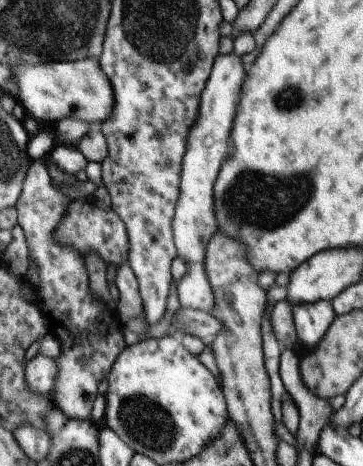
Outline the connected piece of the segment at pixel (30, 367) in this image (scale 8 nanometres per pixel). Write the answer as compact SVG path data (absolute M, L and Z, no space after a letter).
M39 352L26 363L26 382L30 390L40 394L53 391L58 379L58 365L54 358Z

